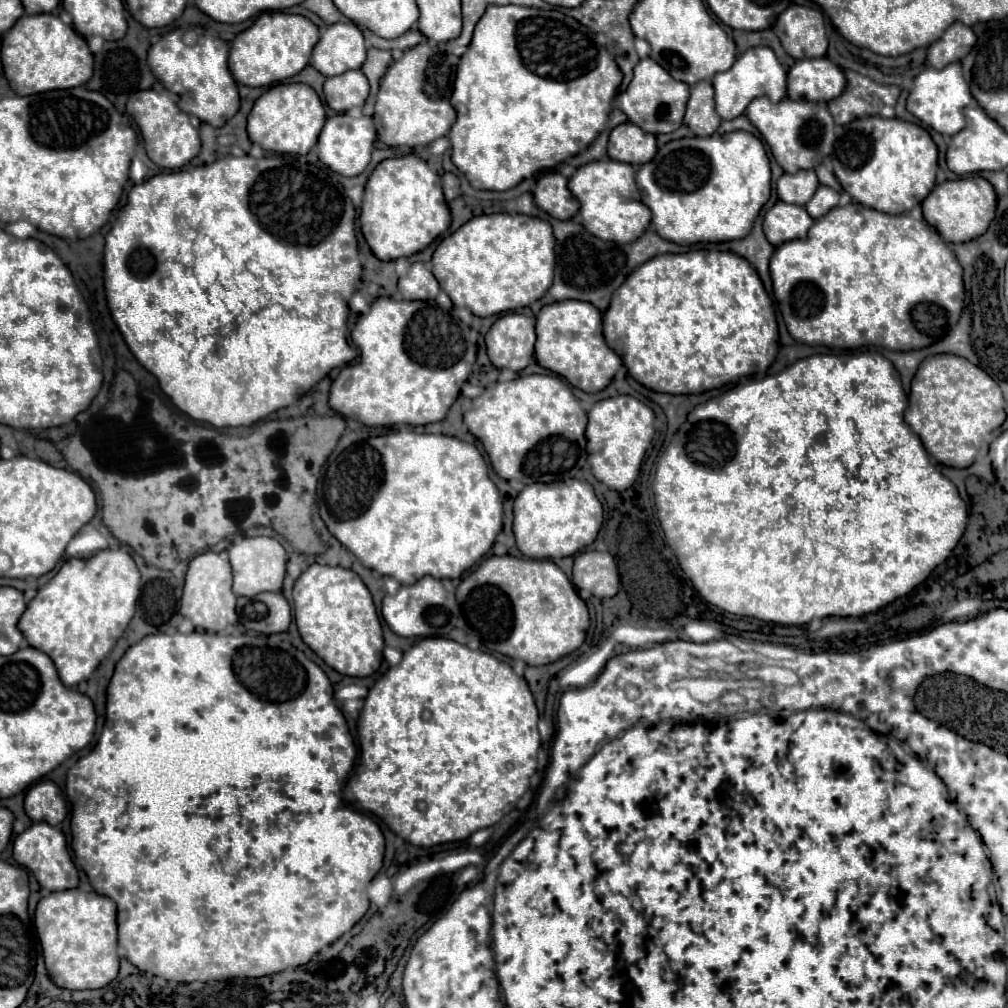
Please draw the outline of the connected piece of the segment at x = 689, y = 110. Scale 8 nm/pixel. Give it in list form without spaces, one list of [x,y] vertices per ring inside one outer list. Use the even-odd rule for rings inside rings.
[[[700,81],[692,87],[692,95],[686,107],[686,117],[684,123],[694,131],[698,137],[708,137],[712,135],[718,125],[720,117],[714,109],[714,87],[710,81]]]

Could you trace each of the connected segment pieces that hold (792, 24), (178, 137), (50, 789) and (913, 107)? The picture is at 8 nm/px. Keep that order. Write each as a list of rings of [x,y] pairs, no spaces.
[[[790,5],[774,23],[774,33],[780,37],[782,47],[794,59],[824,57],[828,49],[824,15],[820,9]]]
[[[152,88],[134,93],[134,97],[130,97],[126,105],[126,111],[136,121],[146,145],[146,153],[156,165],[164,169],[178,169],[190,163],[200,153],[198,129],[192,125],[191,117],[176,105],[176,99],[167,90]]]
[[[40,781],[30,787],[24,809],[32,821],[46,821],[50,825],[58,825],[68,813],[66,801],[52,781]]]
[[[950,63],[944,69],[926,67],[914,79],[914,87],[912,87],[912,91],[910,91],[908,99],[906,99],[906,109],[916,119],[920,119],[924,125],[932,127],[934,131],[938,131],[942,135],[954,135],[964,125],[964,107],[970,105],[970,101],[972,101],[970,87],[962,77],[960,63]]]

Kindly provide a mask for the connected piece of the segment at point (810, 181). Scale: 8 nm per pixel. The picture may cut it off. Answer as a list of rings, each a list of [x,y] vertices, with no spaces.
[[[812,169],[798,171],[794,175],[784,173],[776,185],[778,197],[782,201],[794,203],[794,205],[806,205],[816,189],[818,189],[818,177]]]

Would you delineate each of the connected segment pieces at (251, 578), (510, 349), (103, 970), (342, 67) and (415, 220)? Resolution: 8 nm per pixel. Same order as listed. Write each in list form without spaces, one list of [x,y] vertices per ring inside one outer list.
[[[240,534],[228,549],[228,559],[232,565],[232,575],[234,575],[232,591],[238,597],[240,595],[254,597],[264,591],[280,591],[282,589],[282,579],[286,573],[288,555],[276,539],[266,536],[246,537]]]
[[[506,313],[486,333],[488,357],[498,369],[522,371],[534,355],[534,341],[534,319]]]
[[[80,889],[56,891],[38,901],[34,915],[46,971],[62,989],[100,989],[118,975],[116,905],[110,897]]]
[[[354,23],[328,25],[312,53],[312,67],[324,77],[360,69],[362,61],[366,61],[364,37]]]
[[[416,155],[384,159],[368,177],[360,223],[372,253],[382,261],[410,257],[426,249],[450,227],[450,209],[444,201],[438,173]]]

